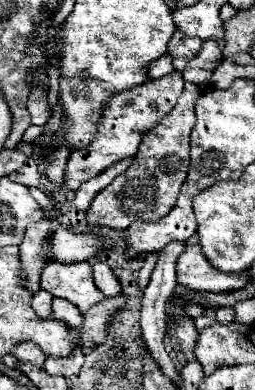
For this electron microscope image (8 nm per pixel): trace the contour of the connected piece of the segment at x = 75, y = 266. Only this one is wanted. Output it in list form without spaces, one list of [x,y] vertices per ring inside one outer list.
[[[87,261],[70,264],[48,262],[41,273],[41,289],[49,291],[53,297],[63,297],[75,303],[81,313],[87,313],[93,305],[105,299],[105,295],[95,287],[91,264]]]

